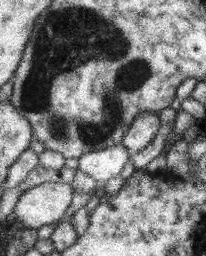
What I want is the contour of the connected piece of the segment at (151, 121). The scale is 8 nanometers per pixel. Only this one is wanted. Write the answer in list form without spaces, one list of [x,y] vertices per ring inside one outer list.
[[[151,112],[140,113],[132,123],[128,132],[123,136],[121,144],[129,151],[129,155],[139,153],[151,143],[160,128],[158,114]]]

